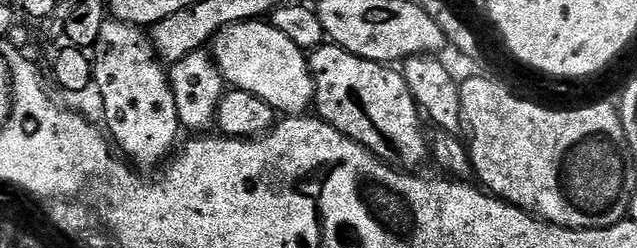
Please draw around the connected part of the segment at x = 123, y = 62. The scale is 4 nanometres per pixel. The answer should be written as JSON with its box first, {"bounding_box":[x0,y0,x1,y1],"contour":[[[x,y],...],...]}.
{"bounding_box":[92,19,182,171],"contour":[[[115,19],[105,20],[94,46],[92,80],[95,88],[97,90],[100,88],[100,101],[104,104],[105,122],[103,121],[103,124],[115,148],[125,158],[130,159],[137,170],[152,171],[148,169],[154,168],[155,165],[163,166],[171,158],[181,140],[182,126],[178,107],[174,103],[172,88],[168,82],[168,74],[152,48],[151,36],[141,26],[127,25],[124,21]]]}

